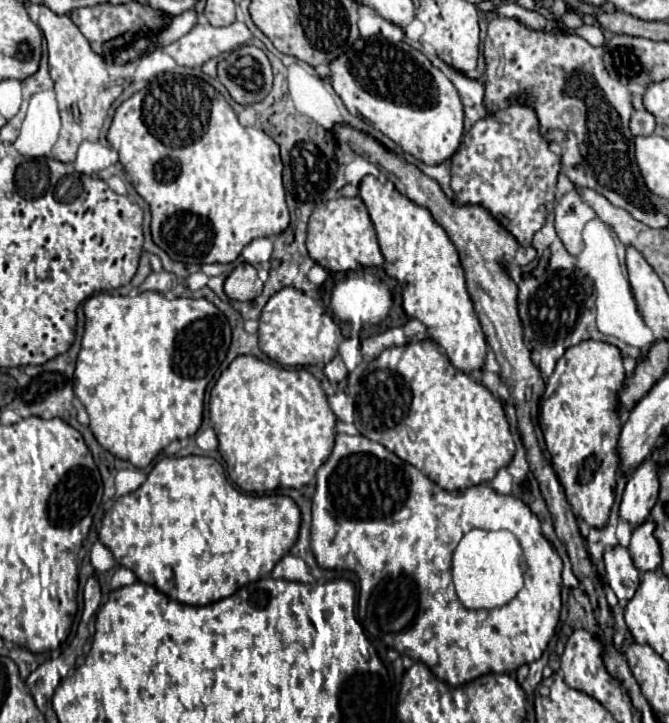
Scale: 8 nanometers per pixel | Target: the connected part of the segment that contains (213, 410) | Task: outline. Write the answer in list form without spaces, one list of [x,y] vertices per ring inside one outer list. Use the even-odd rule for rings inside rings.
[[[239,355],[221,373],[211,389],[209,415],[219,439],[219,453],[227,461],[229,477],[247,493],[267,493],[277,487],[303,487],[315,479],[335,441],[335,415],[329,409],[321,383],[305,369],[285,369],[253,355]]]

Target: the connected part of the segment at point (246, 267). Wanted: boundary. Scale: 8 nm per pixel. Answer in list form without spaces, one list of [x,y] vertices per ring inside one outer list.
[[[239,263],[225,279],[225,293],[235,301],[251,301],[263,289],[263,281],[257,277],[257,269],[249,263]]]

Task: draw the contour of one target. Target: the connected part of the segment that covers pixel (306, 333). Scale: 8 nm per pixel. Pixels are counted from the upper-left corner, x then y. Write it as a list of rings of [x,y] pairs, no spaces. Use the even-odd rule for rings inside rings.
[[[293,287],[277,291],[263,307],[259,319],[259,347],[265,355],[285,367],[329,363],[337,355],[337,347],[341,341],[343,335],[337,323],[325,313],[325,309]]]

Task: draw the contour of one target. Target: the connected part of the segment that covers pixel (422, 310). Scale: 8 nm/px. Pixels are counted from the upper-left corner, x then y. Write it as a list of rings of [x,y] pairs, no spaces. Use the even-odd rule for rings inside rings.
[[[367,175],[361,181],[359,197],[375,225],[379,247],[385,257],[383,269],[403,287],[403,311],[427,327],[427,333],[443,347],[453,367],[467,375],[481,371],[487,357],[487,341],[465,287],[459,255],[445,231],[433,223],[425,207],[417,207],[413,201],[405,199],[389,181],[381,183],[377,177]]]

